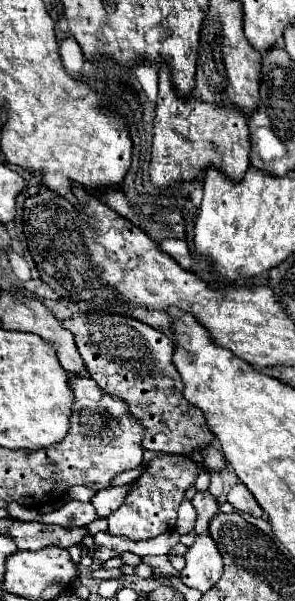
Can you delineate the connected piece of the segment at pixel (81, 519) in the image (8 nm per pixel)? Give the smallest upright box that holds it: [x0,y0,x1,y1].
[38,500,98,528]

